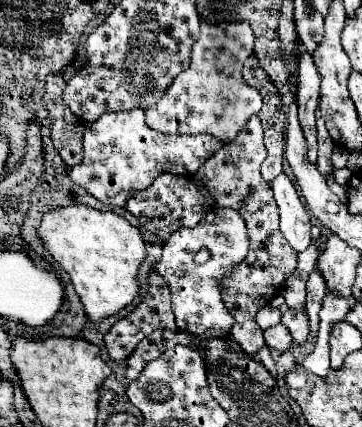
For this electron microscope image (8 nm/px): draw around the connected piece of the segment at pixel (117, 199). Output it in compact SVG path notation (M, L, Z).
M142 110L106 112L94 124L86 124L84 160L68 168L70 180L86 188L96 200L112 206L124 206L132 190L148 188L158 174L172 172L192 176L200 164L222 148L222 142L210 134L160 134L146 126Z

